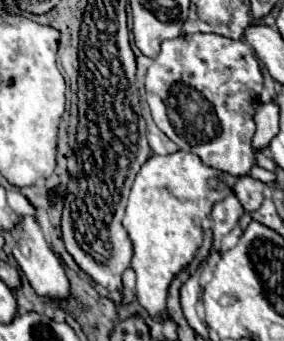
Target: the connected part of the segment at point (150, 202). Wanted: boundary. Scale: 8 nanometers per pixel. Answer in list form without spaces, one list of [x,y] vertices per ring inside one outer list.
[[[175,151],[169,155],[153,153],[139,169],[131,187],[123,227],[135,249],[130,266],[137,273],[137,301],[153,319],[159,319],[159,315],[167,311],[165,301],[171,279],[193,259],[201,245],[201,219],[211,213],[215,203],[231,193],[231,187],[237,181],[239,177],[211,169],[195,153],[187,151]]]

